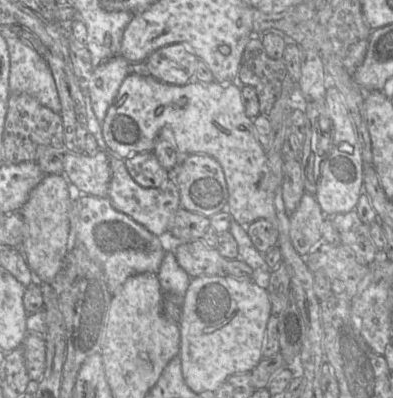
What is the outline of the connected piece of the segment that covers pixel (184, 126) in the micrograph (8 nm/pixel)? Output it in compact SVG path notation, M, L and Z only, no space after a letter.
M130 73L122 82L101 123L109 151L124 160L134 154L152 152L158 133L165 126L173 131L180 156L203 153L213 157L221 165L228 188L228 212L233 220L243 226L249 226L258 219L278 222L275 178L270 172L265 151L257 139L253 119L245 114L238 81L217 83L214 80L211 83L201 83L193 80L186 85L170 85L152 76Z

